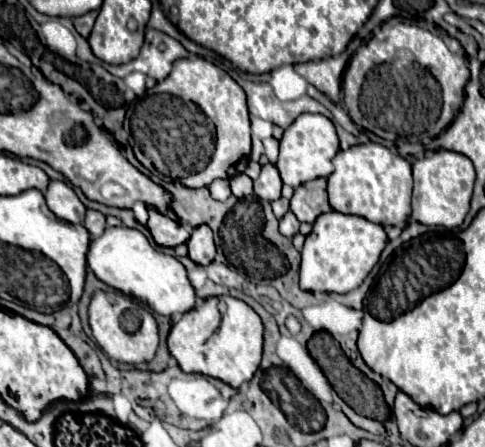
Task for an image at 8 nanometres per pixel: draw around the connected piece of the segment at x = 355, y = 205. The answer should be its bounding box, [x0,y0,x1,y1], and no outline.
[328,142,412,226]

